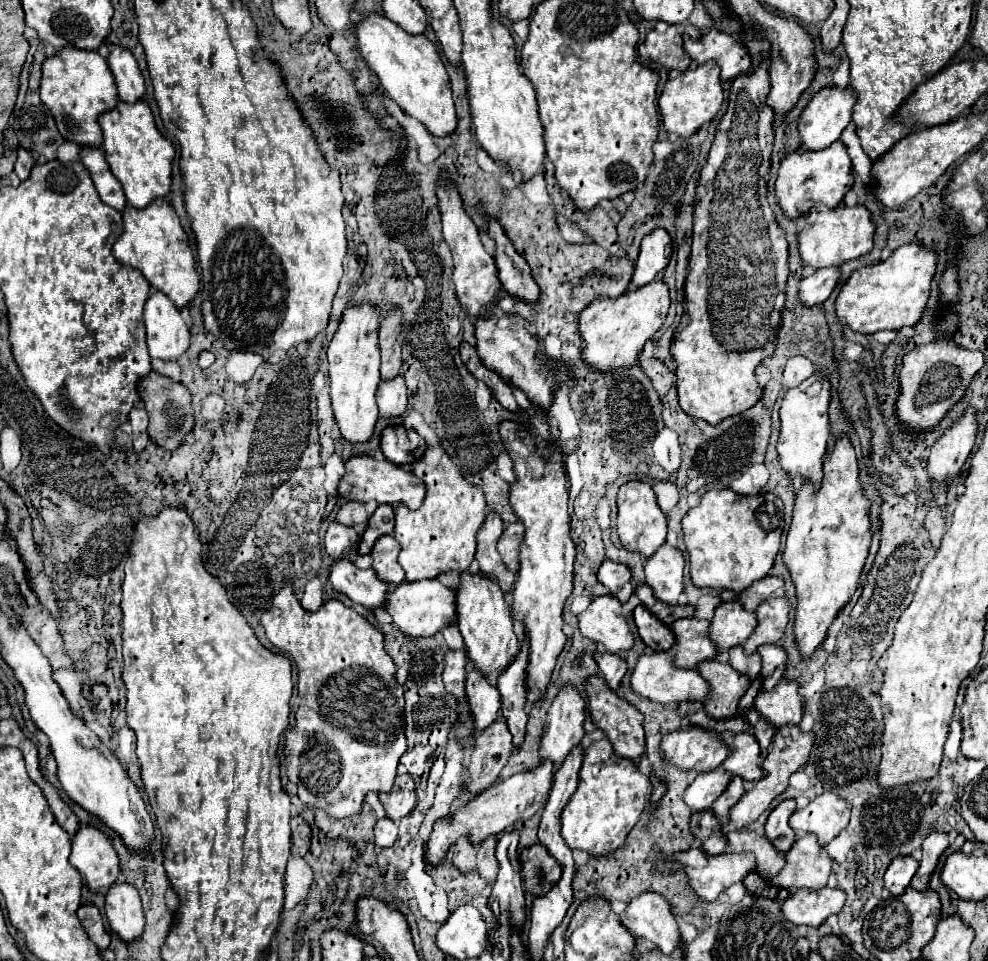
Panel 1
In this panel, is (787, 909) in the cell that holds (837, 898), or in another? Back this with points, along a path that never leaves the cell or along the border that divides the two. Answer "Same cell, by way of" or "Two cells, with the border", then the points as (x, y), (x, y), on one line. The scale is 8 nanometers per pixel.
Same cell, by way of (797, 916)

